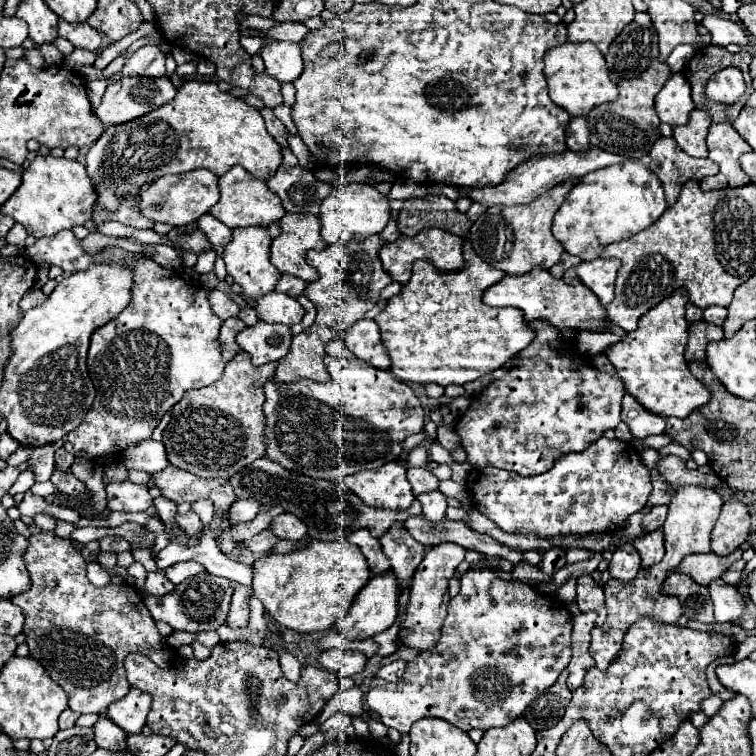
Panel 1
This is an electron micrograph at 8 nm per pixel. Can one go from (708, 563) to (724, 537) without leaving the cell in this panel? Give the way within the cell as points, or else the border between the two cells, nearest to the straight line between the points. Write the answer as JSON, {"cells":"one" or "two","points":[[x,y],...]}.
{"cells":"two","points":[[711,552],[719,556],[726,556],[731,555],[738,547],[740,547]]}

